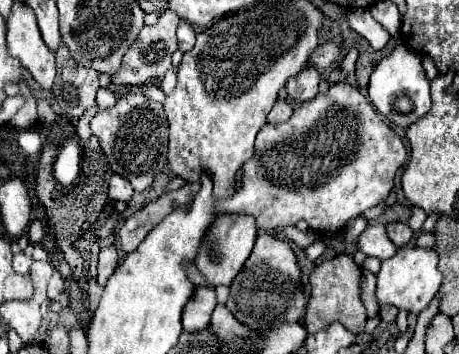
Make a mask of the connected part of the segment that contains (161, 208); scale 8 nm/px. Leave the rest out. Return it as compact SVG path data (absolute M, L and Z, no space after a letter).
M199 182L197 184L185 184L183 188L163 194L159 196L155 202L147 204L145 208L141 208L139 212L135 212L133 216L127 218L127 222L123 224L123 228L119 230L119 238L121 238L121 248L125 252L133 252L137 250L137 246L145 240L145 236L175 208L179 206L187 206L191 204L191 200L197 196L199 192Z

